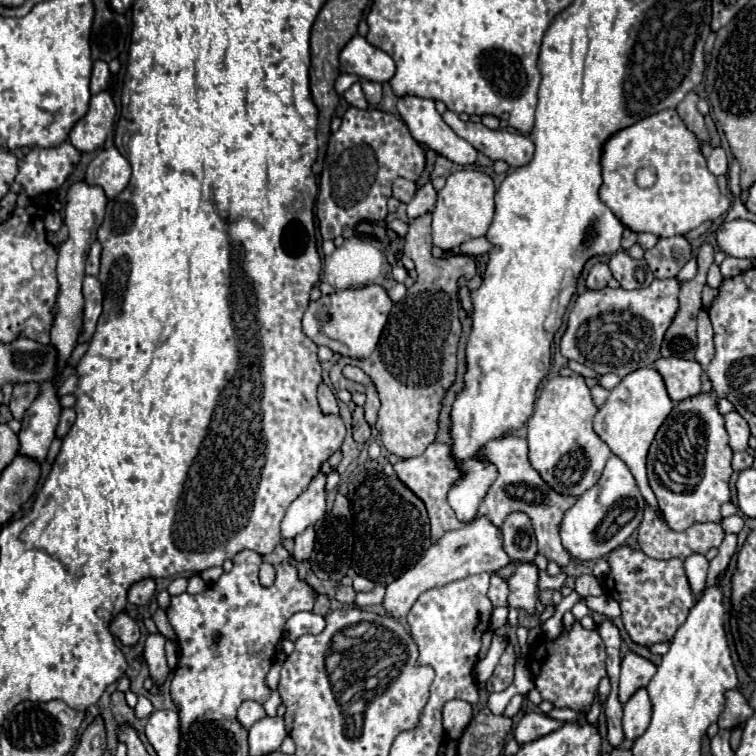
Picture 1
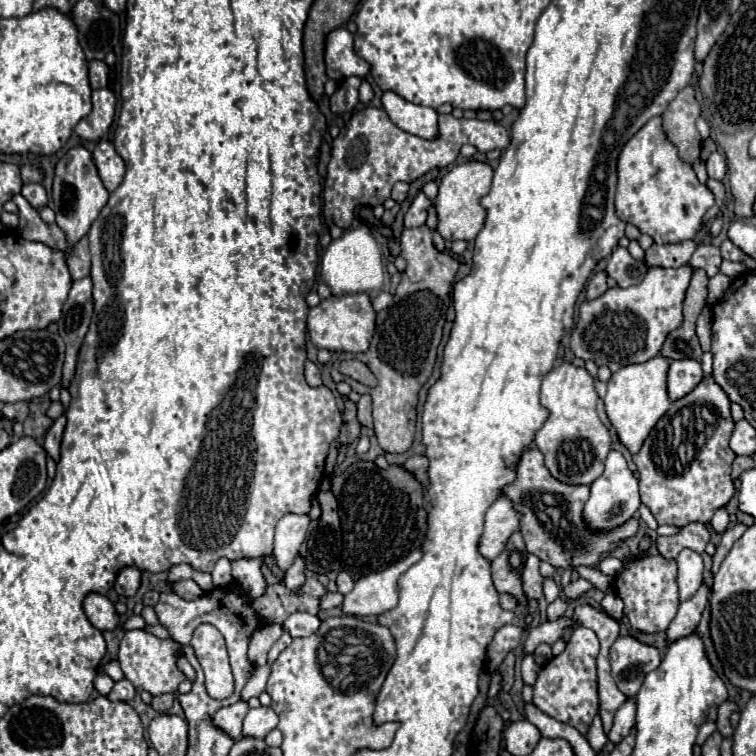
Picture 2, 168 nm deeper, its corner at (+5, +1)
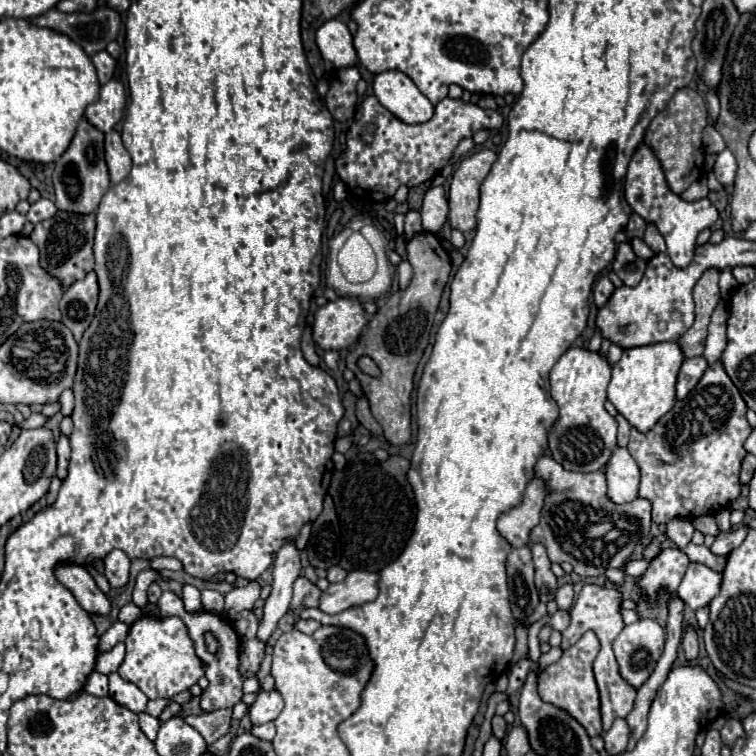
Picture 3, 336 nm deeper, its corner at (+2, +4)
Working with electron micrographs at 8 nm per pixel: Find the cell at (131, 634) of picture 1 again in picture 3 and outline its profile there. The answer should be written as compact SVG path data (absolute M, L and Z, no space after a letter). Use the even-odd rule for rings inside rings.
M60 563L54 573L56 573L58 581L76 597L76 601L82 605L82 609L86 609L88 613L108 615L110 603L108 603L106 595L98 589L94 579L88 575L88 571L82 565Z

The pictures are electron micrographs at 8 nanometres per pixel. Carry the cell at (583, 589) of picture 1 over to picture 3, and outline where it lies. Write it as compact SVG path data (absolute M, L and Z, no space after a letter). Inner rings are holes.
M562 585L556 593L556 603L558 603L558 609L570 609L574 601L574 591L572 591L572 585Z

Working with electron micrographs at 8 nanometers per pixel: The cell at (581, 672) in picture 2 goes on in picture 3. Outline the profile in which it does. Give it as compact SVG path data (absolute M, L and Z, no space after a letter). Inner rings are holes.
M588 631L582 635L582 639L566 649L562 657L546 667L540 677L538 677L538 693L546 703L552 703L564 711L568 711L586 731L590 737L602 735L602 721L600 721L600 697L598 697L598 687L594 681L592 673L592 661L598 655L600 641L598 637Z

